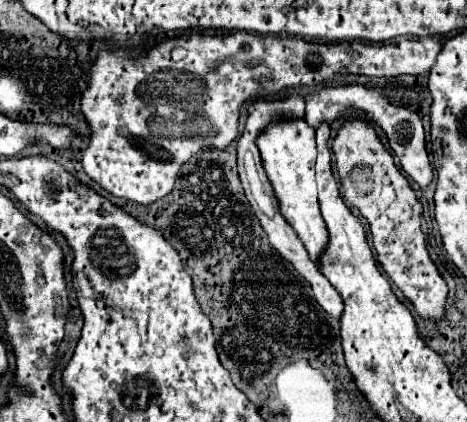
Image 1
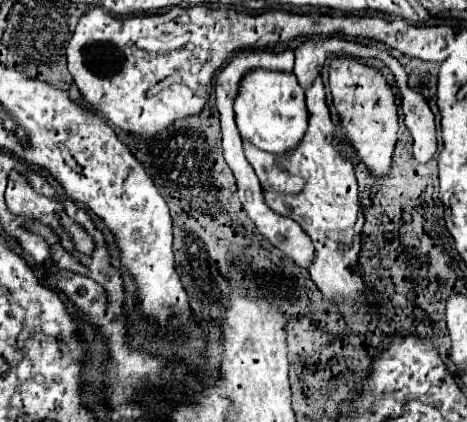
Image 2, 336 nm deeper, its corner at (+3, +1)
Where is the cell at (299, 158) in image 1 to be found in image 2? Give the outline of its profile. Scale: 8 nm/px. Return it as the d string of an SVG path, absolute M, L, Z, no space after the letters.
M252 70L240 84L234 112L240 136L252 146L270 154L286 154L294 150L308 130L306 96L294 74Z

